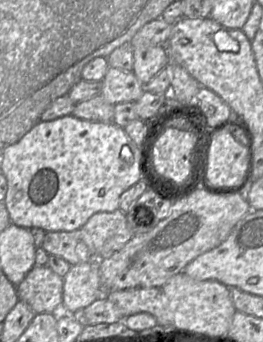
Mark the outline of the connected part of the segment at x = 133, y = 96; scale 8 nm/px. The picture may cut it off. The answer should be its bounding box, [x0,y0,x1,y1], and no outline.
[100,66,145,105]

